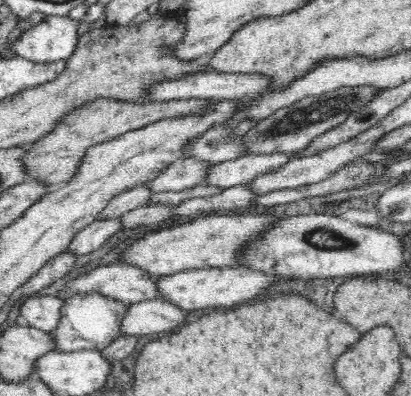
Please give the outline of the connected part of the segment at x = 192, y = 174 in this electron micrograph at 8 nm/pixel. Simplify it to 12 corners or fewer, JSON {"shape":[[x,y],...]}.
{"shape":[[185,157],[165,166],[145,186],[183,191],[205,181],[213,163]]}

